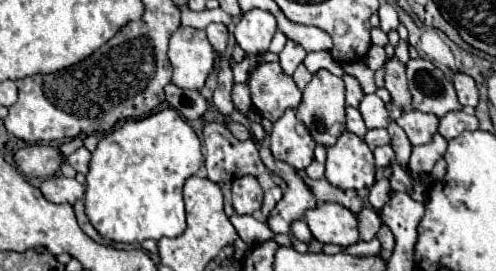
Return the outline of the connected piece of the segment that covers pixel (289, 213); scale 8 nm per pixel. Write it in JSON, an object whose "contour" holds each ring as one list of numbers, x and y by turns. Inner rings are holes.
{"contour":[[259,144,259,154,261,154,265,166,269,170,275,170,289,184,281,202,269,214,269,222,267,222,275,234,287,234,291,230,291,222,303,220,305,210,317,206,315,194,309,190,309,186,303,182,303,178,299,176,299,172,293,166,271,158,267,144]]}

